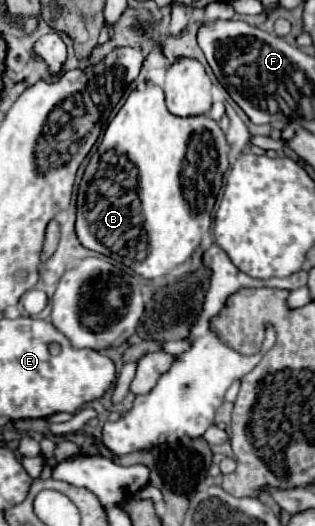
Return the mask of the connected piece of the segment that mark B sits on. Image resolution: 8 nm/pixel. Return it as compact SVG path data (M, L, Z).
M142 86L142 88L132 90L126 104L120 108L116 118L108 124L108 128L104 132L104 138L102 138L102 144L100 144L98 152L92 156L92 160L90 160L86 172L84 172L80 192L78 192L78 220L76 220L76 234L78 234L80 244L84 244L84 248L88 248L88 250L100 252L100 254L104 254L104 256L108 256L116 262L122 262L124 266L132 268L142 278L164 276L168 270L172 270L172 268L180 266L182 262L186 262L194 254L194 250L200 246L204 232L210 230L216 192L222 186L222 174L226 172L226 168L228 168L228 142L224 138L224 132L220 130L220 126L212 118L208 118L208 116L180 118L180 116L170 114L166 110L166 104L164 104L164 92L158 86Z

